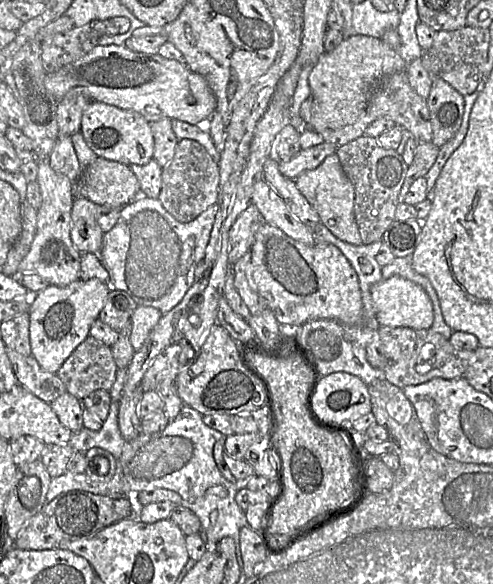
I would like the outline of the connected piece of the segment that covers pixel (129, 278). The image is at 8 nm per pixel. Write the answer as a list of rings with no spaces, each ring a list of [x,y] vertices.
[[[140,195],[124,205],[114,227],[105,232],[98,257],[109,273],[108,290],[125,291],[137,306],[150,306],[165,314],[184,298],[191,285],[195,270],[204,259],[205,249],[219,206],[214,204],[188,223],[176,220],[158,199]]]

